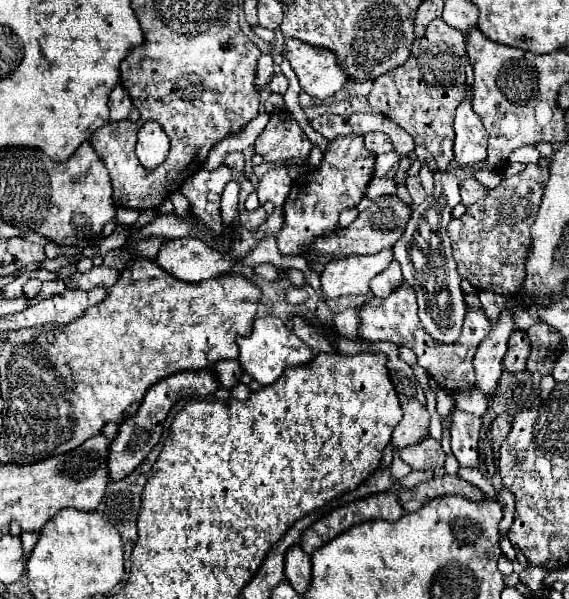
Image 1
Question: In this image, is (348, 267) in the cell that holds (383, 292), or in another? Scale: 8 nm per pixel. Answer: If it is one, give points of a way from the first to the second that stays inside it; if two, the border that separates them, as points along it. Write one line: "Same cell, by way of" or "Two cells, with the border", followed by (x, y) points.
Two cells, with the border (368, 291), (370, 281), (374, 279), (375, 276), (377, 276), (378, 274), (381, 274), (381, 272), (383, 272), (386, 268), (388, 268), (394, 259)

